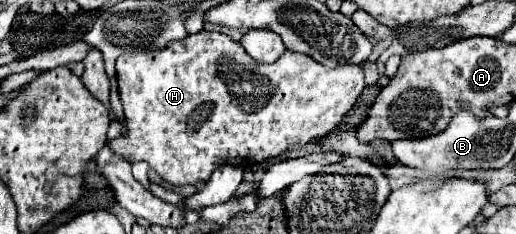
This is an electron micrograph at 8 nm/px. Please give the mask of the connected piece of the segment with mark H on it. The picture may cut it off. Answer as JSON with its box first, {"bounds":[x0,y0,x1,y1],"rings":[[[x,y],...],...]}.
{"bounds":[108,31,364,185],"rings":[[[198,31],[182,43],[170,43],[154,55],[120,55],[116,61],[118,91],[126,115],[126,133],[108,141],[108,149],[128,163],[146,161],[172,185],[198,185],[220,165],[252,167],[282,155],[288,147],[306,145],[336,129],[364,89],[364,69],[356,63],[326,67],[310,55],[286,51],[272,65],[254,61],[232,37]]]}

